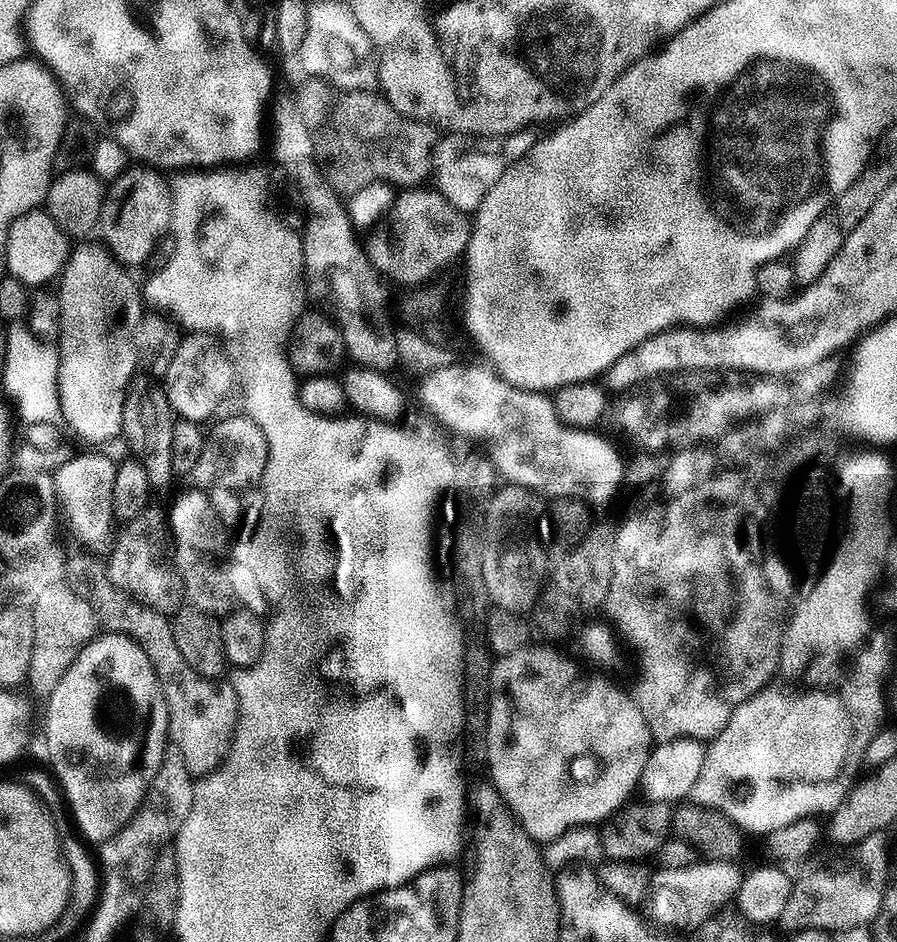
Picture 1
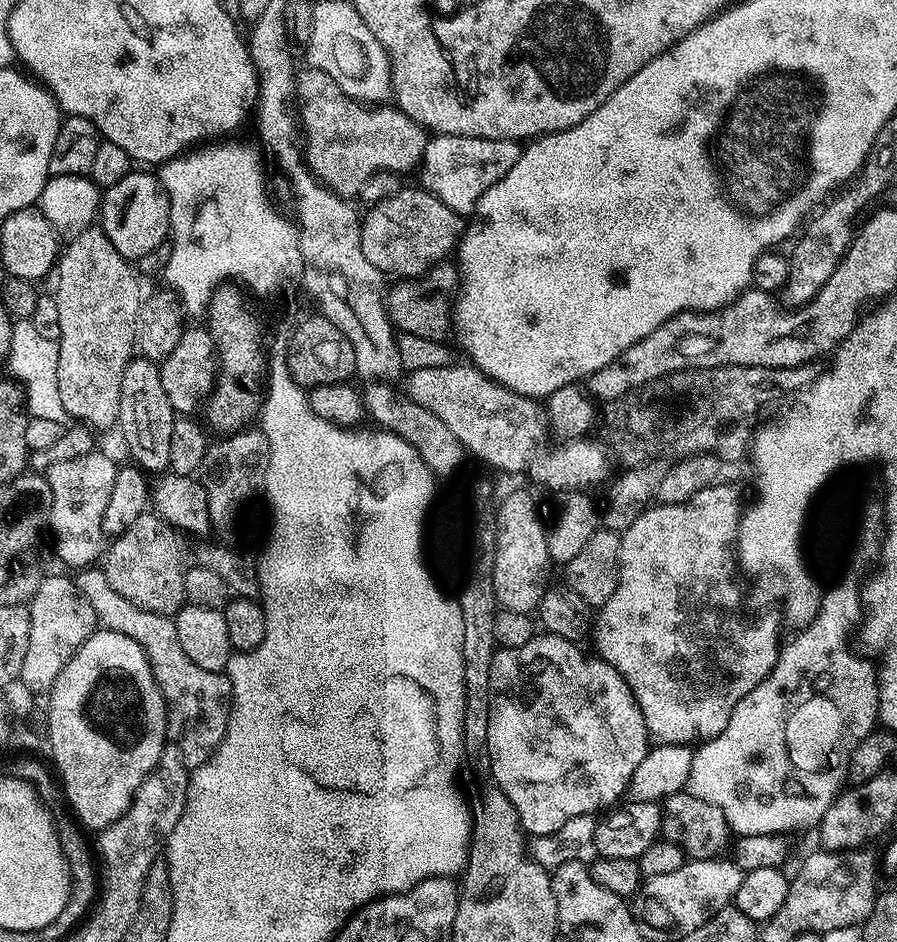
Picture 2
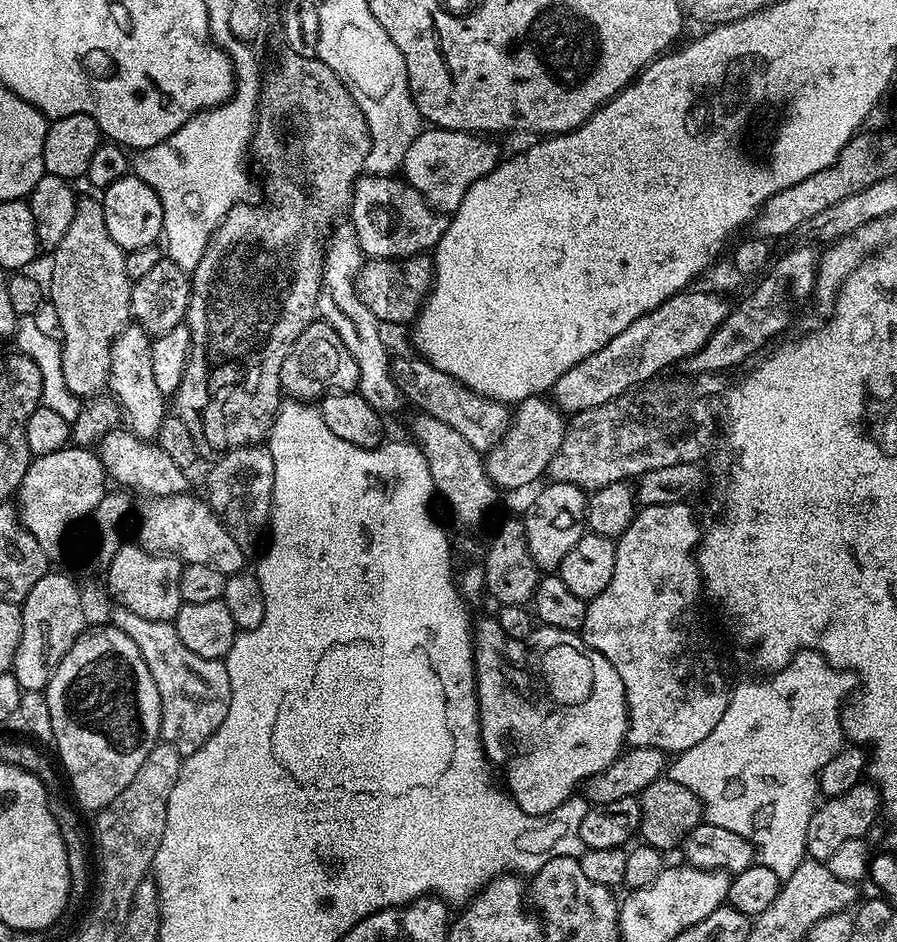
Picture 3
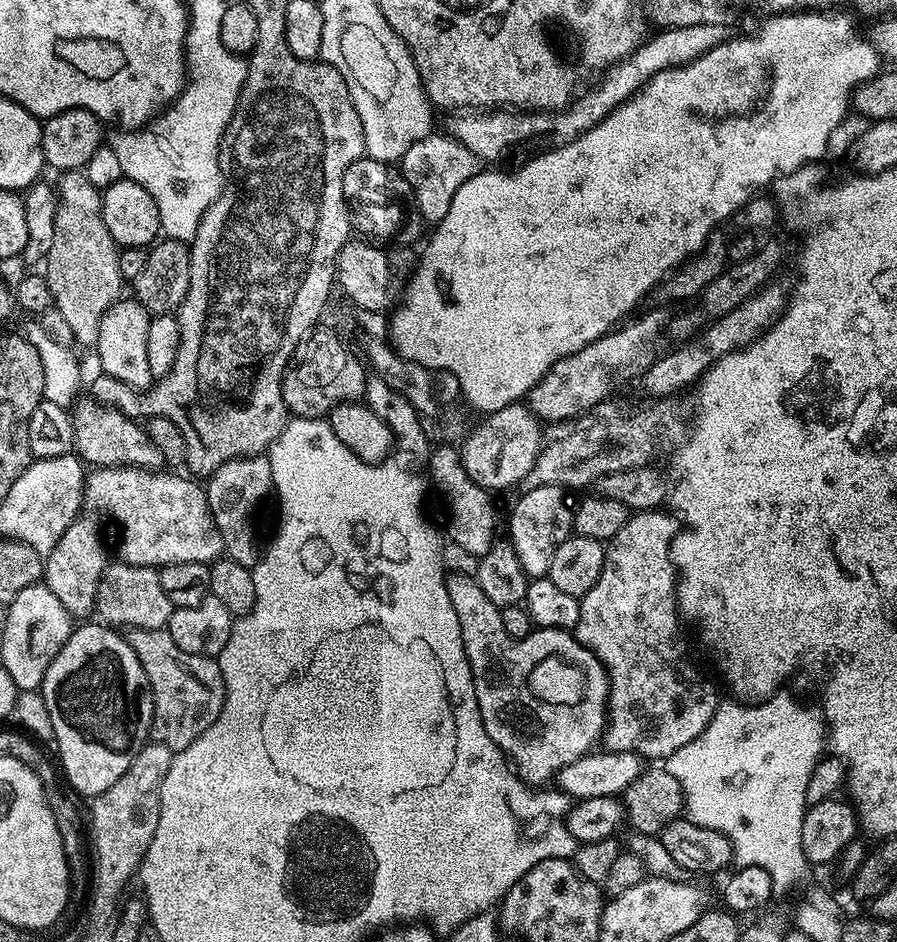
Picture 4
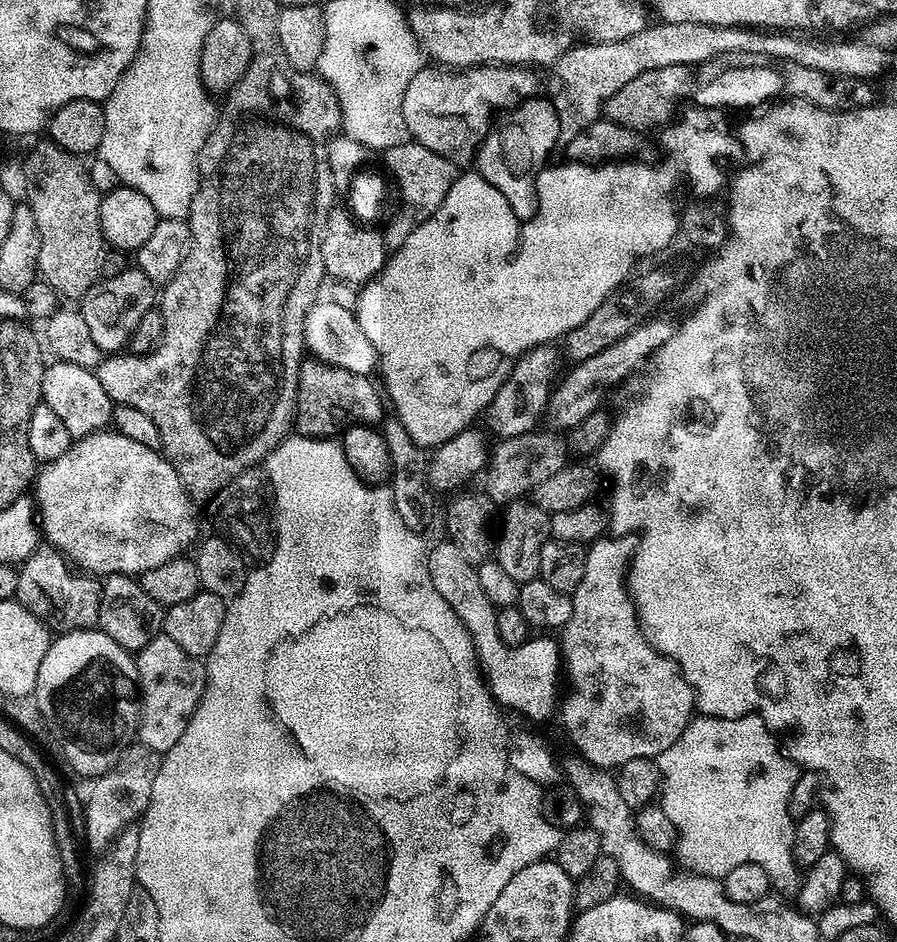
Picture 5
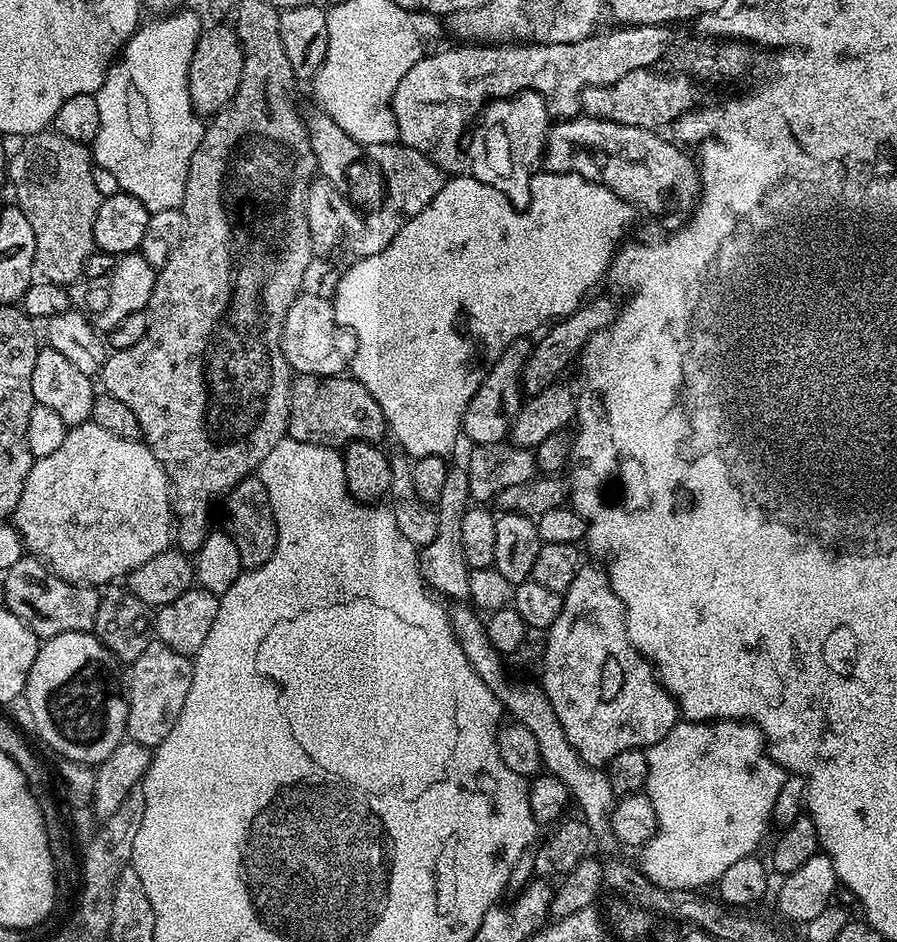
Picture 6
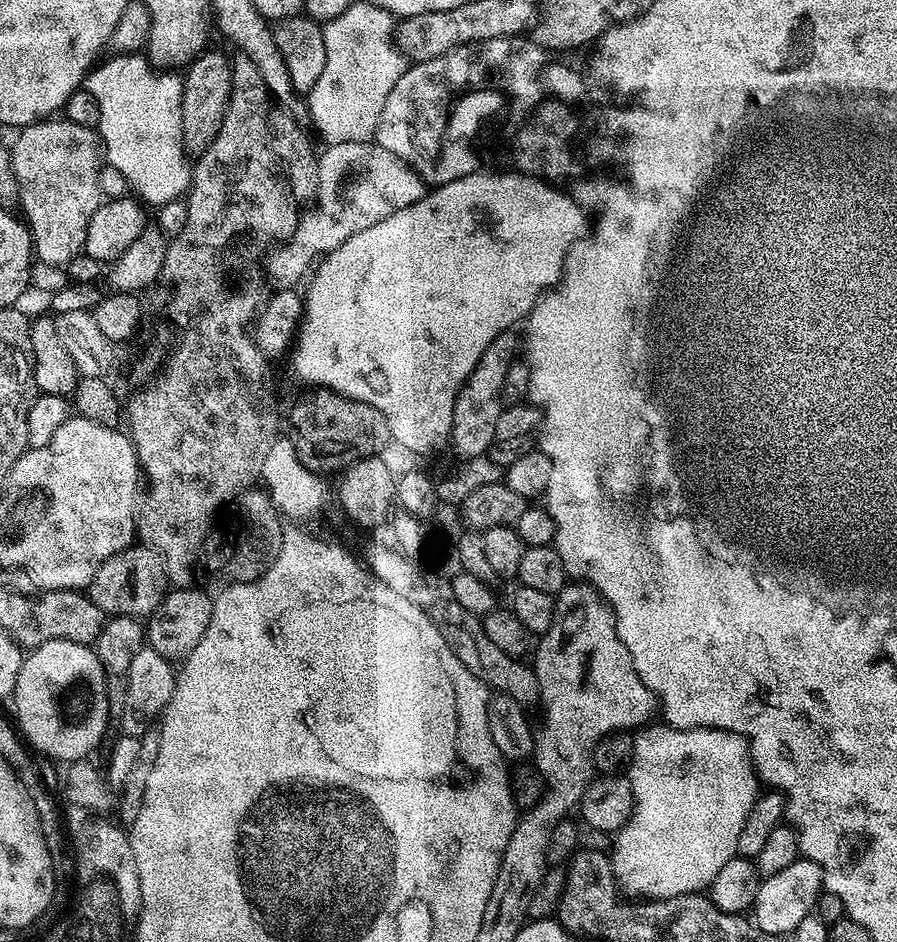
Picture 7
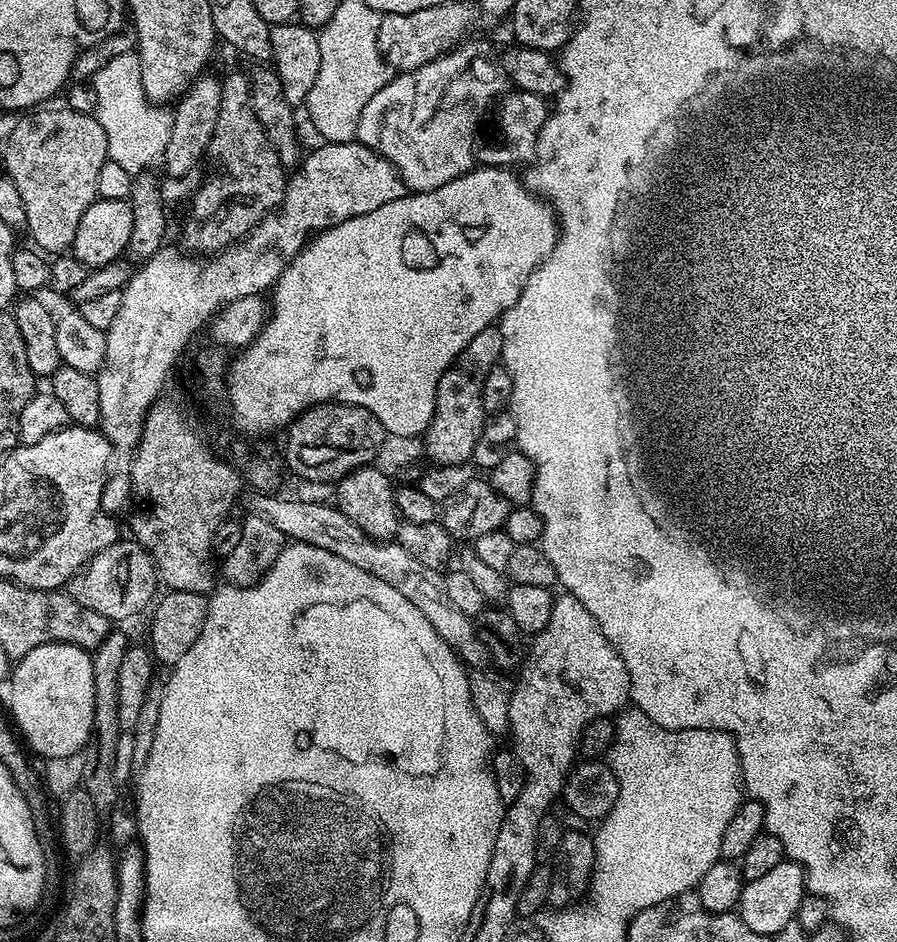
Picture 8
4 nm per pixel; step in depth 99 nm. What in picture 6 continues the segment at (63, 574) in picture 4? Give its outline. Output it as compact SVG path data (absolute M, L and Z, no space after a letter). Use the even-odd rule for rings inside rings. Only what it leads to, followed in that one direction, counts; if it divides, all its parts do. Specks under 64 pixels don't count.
M25 554L14 566L3 573L3 607L9 608L18 618L22 618L39 636L41 641L54 638L58 634L71 632L92 632L98 618L98 606L101 593L95 587L86 584L71 584L55 572L49 570L44 561Z

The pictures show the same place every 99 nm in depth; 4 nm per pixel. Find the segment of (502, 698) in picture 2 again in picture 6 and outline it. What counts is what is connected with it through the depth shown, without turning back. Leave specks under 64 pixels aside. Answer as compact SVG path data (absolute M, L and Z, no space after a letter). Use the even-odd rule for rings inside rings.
M449 467L446 483L442 486L442 494L438 501L438 515L440 517L438 534L434 538L434 542L430 542L423 548L422 564L426 569L424 582L429 589L435 590L441 597L450 596L454 602L467 601L472 595L470 571L466 570L462 554L462 518L469 507L468 473L463 467Z

